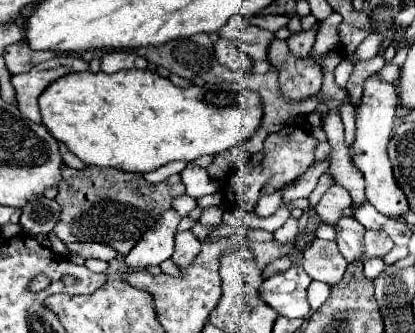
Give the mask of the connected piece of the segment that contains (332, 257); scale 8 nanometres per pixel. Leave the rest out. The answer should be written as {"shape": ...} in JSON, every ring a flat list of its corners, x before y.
{"shape":[[313,240,303,254,303,268,313,280,333,286,343,278,347,260,339,252,335,240]]}

